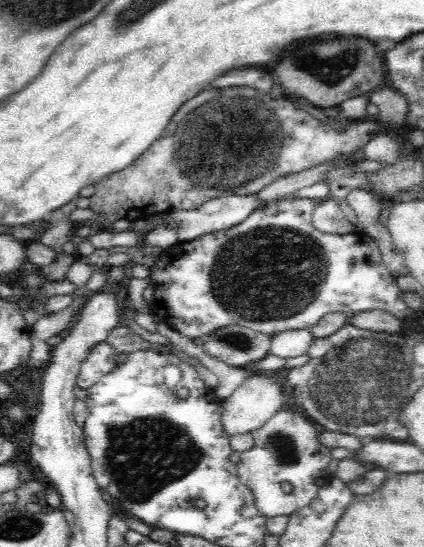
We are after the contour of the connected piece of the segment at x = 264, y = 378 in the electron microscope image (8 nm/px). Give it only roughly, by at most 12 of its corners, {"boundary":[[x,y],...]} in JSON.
{"boundary":[[257,372],[221,404],[229,438],[261,428],[283,406],[275,378]]}

